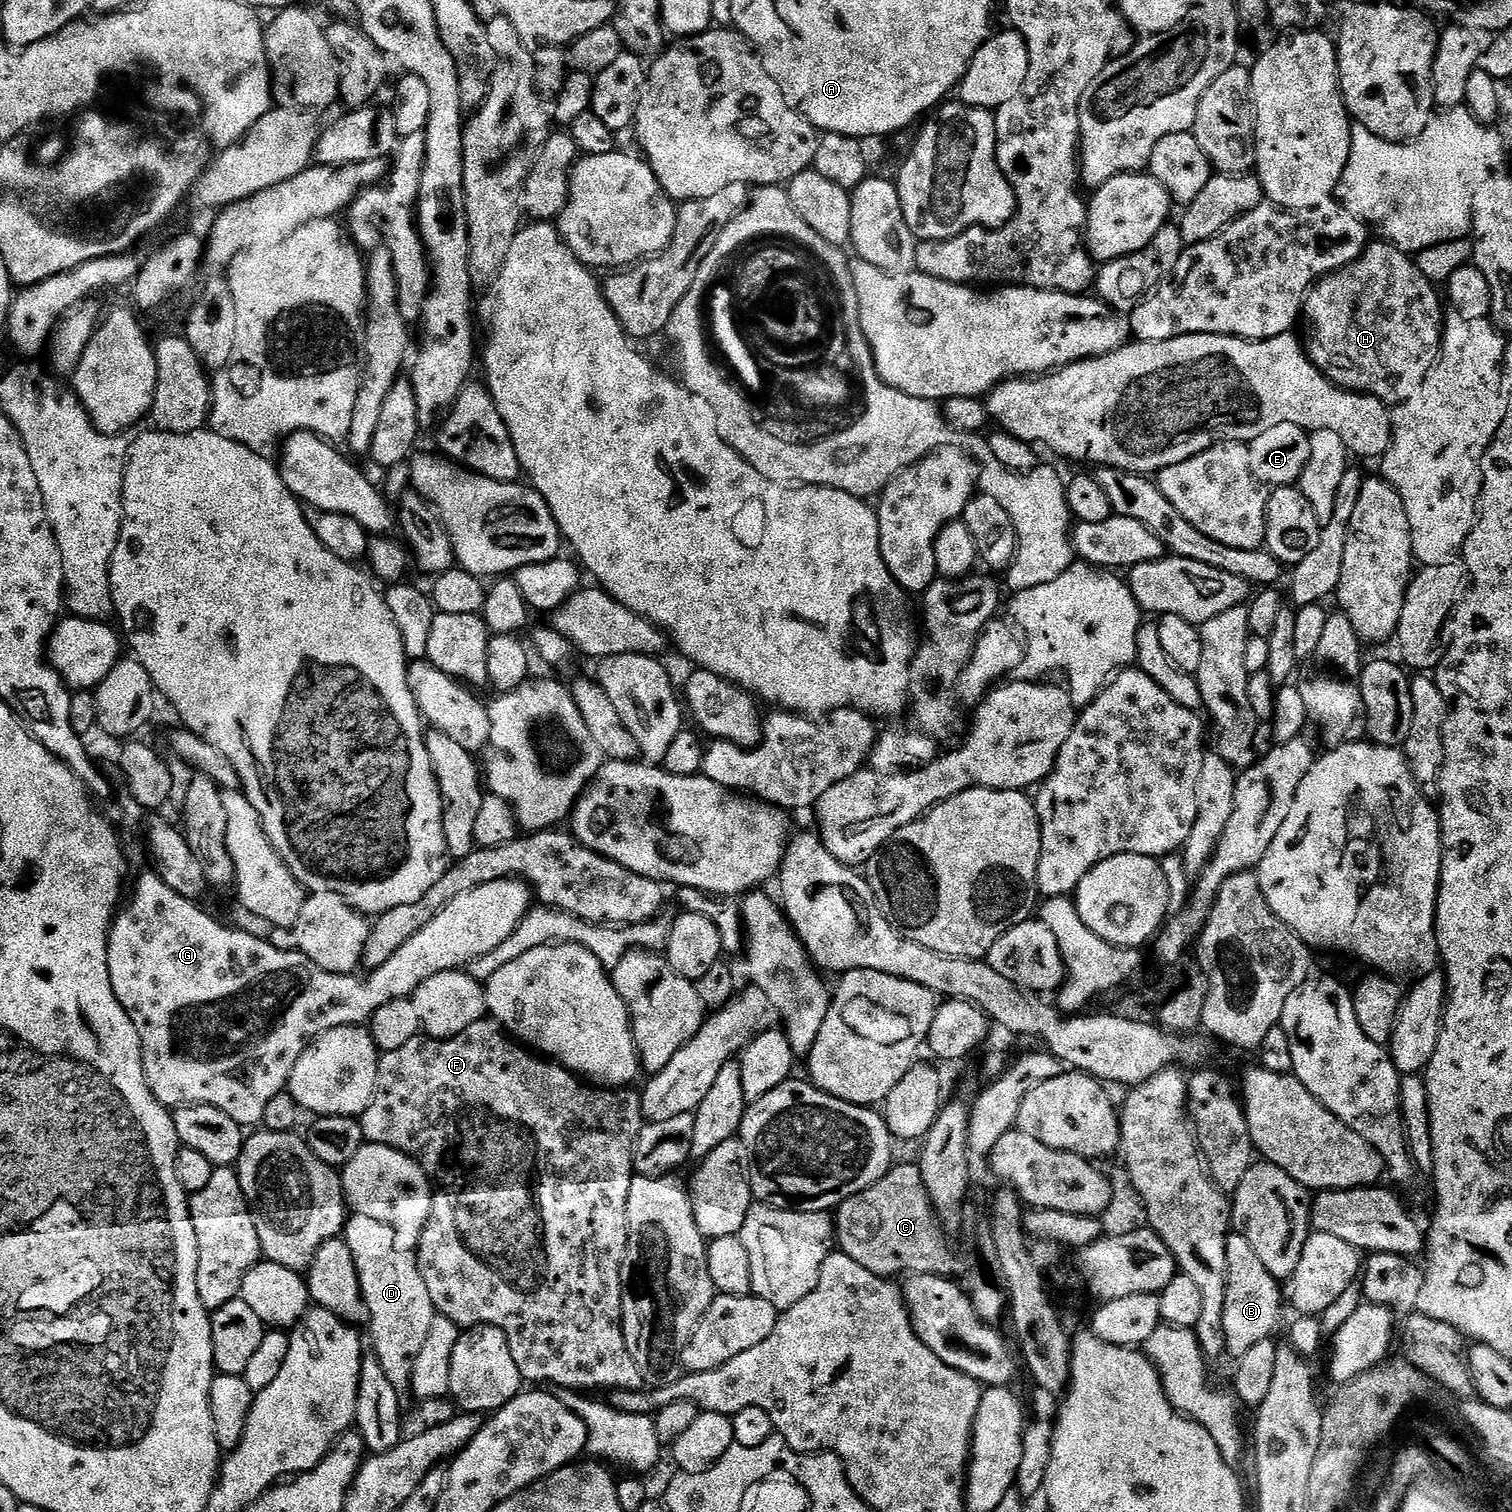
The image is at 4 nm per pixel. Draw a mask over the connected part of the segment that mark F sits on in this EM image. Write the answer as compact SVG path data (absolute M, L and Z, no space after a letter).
M485 1018L474 1022L474 1026L466 1026L462 1034L452 1036L449 1040L433 1040L418 1034L406 1042L406 1046L383 1053L379 1057L372 1101L359 1117L359 1122L367 1143L390 1146L405 1152L407 1156L413 1156L432 1182L434 1191L430 1218L426 1218L415 1254L422 1282L426 1282L426 1290L430 1290L432 1305L439 1315L450 1318L450 1322L462 1330L485 1326L502 1330L521 1377L525 1381L533 1380L536 1383L533 1385L544 1386L549 1380L557 1389L583 1390L588 1394L595 1393L595 1388L638 1392L645 1387L642 1370L638 1370L634 1358L630 1358L630 1350L624 1341L624 1286L620 1273L628 1245L626 1206L636 1166L636 1143L646 1123L639 1091L631 1087L593 1086L561 1064L533 1054L527 1047L517 1043L495 1020Z

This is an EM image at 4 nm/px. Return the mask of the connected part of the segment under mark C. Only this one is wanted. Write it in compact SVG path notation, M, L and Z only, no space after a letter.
M893 1163L887 1174L878 1178L878 1182L874 1182L869 1188L858 1194L846 1198L846 1202L842 1202L839 1208L835 1209L834 1223L836 1225L835 1243L838 1245L839 1251L854 1258L854 1262L858 1262L858 1266L866 1266L866 1270L870 1270L870 1274L875 1276L896 1278L892 1276L934 1274L947 1278L960 1278L960 1275L968 1268L967 1262L952 1252L942 1236L944 1232L935 1208L932 1207L932 1201L926 1194L919 1163Z

